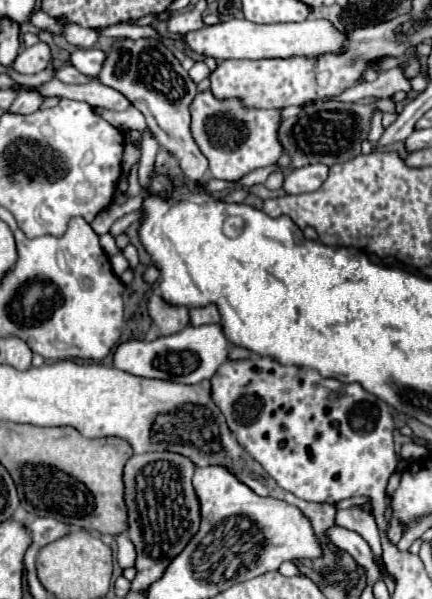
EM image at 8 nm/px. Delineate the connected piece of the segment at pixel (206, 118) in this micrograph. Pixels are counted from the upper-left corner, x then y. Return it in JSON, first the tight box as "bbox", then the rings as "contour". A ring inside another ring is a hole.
{"bbox":[190,91,282,179],"contour":[[[204,91],[196,95],[190,111],[194,141],[208,157],[210,173],[216,179],[240,179],[258,167],[274,165],[282,155],[282,147],[276,137],[280,123],[278,109],[244,109],[238,99],[218,101],[210,91]]]}

